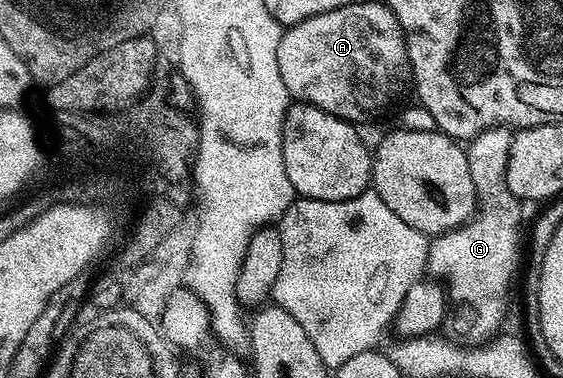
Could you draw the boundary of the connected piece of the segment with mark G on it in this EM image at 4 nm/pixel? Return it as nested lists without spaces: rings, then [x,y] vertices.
[[[493,126],[471,139],[467,153],[479,209],[464,226],[436,235],[429,244],[428,273],[442,283],[449,282],[447,296],[452,306],[447,326],[458,339],[469,344],[484,343],[502,329],[505,308],[500,296],[517,266],[517,253],[523,250],[523,234],[517,231],[521,226],[519,199],[509,191],[505,179],[513,136],[510,127]]]

